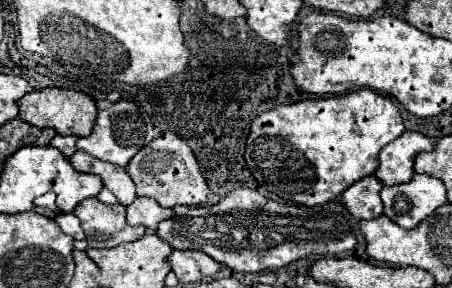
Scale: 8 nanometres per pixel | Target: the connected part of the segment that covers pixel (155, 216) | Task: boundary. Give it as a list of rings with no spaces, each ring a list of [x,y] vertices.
[[[136,197],[134,203],[126,207],[128,211],[128,223],[130,225],[144,225],[148,229],[156,229],[156,225],[164,219],[174,217],[174,211],[158,205],[150,197]]]

